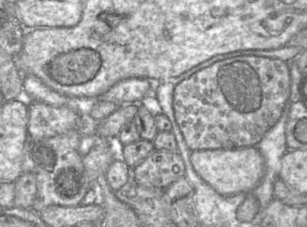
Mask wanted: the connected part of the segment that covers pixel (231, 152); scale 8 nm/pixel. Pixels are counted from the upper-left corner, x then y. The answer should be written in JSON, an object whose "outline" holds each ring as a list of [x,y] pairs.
{"outline":[[[256,146],[194,150],[191,151],[190,162],[197,174],[224,196],[252,191],[265,175],[265,160]]]}

